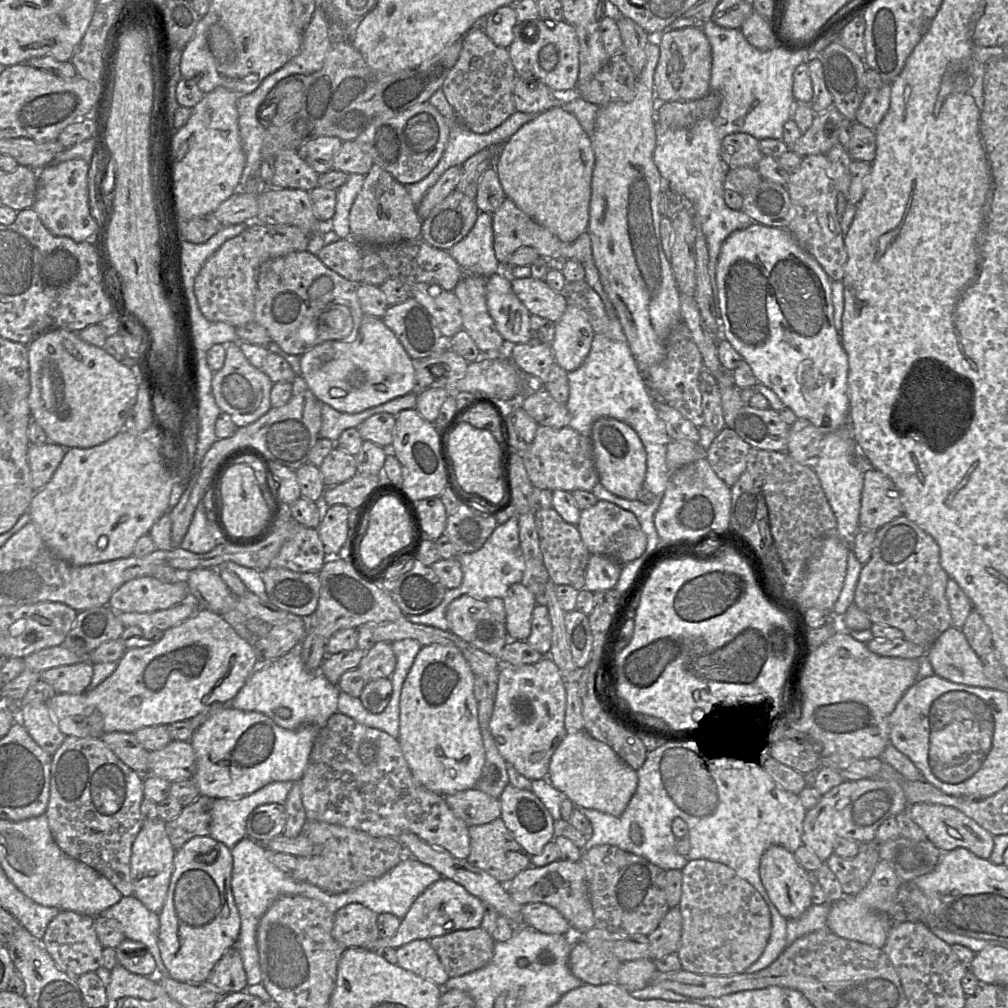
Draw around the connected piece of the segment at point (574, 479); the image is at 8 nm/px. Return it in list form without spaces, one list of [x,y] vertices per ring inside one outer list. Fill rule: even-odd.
[[[538,426],[529,449],[518,454],[523,460],[526,473],[534,487],[550,491],[583,490],[591,492],[599,483],[590,437],[584,436],[568,426],[559,429]]]

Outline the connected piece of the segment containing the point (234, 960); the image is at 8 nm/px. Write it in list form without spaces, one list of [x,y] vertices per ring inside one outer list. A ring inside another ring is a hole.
[[[235,946],[228,949],[217,962],[206,983],[223,996],[246,991],[247,976],[241,954]]]

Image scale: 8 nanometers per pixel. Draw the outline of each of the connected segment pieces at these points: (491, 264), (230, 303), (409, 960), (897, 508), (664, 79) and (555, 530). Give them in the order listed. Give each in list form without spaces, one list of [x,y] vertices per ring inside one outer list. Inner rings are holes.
[[[479,212],[469,233],[447,250],[465,274],[476,274],[486,279],[505,272],[511,279],[531,277],[530,266],[503,267],[493,249],[492,214]]]
[[[257,221],[248,224],[238,236],[226,241],[202,266],[194,283],[194,293],[199,309],[210,321],[226,322],[234,327],[254,321],[258,269],[266,261],[307,250],[311,234],[296,226],[269,225]]]
[[[427,939],[413,940],[396,949],[397,965],[442,987],[450,978]]]
[[[868,469],[864,472],[859,530],[878,530],[904,514],[898,487],[882,472]]]
[[[701,28],[667,29],[657,37],[660,49],[654,73],[654,86],[658,102],[699,100],[710,91],[712,56],[711,47]]]
[[[553,508],[536,511],[534,520],[543,562],[551,581],[556,585],[569,585],[578,591],[585,589],[585,571],[591,554],[583,543],[577,527],[565,522]]]

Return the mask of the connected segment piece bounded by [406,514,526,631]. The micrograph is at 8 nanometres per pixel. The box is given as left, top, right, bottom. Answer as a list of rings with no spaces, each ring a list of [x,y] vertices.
[[[519,514],[511,516],[504,524],[498,525],[484,545],[471,553],[459,553],[456,558],[462,568],[463,579],[459,587],[447,589],[441,603],[432,610],[418,615],[406,615],[407,620],[414,624],[432,626],[441,630],[449,630],[446,619],[446,608],[456,598],[462,595],[471,596],[477,600],[488,600],[494,597],[504,599],[509,587],[521,582],[526,564],[519,539]]]

